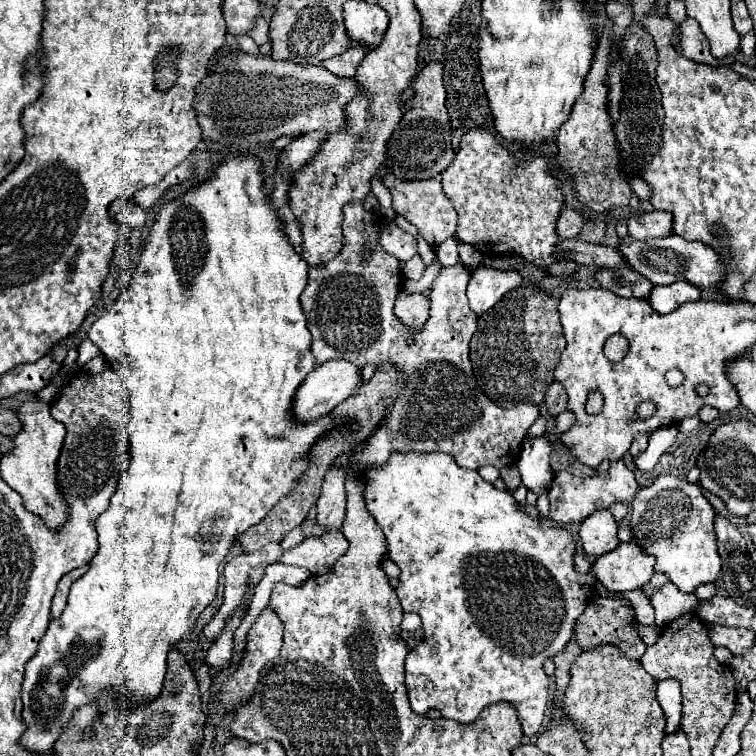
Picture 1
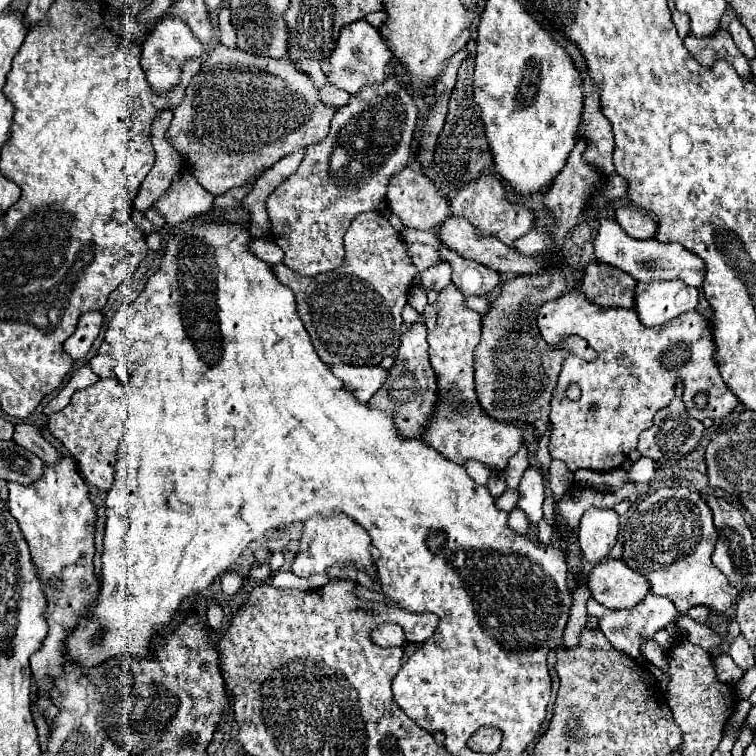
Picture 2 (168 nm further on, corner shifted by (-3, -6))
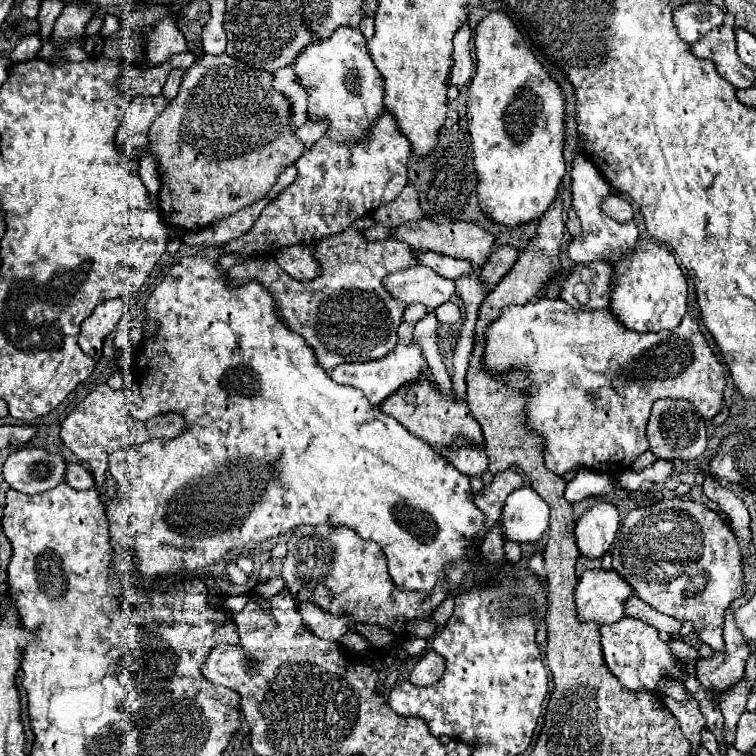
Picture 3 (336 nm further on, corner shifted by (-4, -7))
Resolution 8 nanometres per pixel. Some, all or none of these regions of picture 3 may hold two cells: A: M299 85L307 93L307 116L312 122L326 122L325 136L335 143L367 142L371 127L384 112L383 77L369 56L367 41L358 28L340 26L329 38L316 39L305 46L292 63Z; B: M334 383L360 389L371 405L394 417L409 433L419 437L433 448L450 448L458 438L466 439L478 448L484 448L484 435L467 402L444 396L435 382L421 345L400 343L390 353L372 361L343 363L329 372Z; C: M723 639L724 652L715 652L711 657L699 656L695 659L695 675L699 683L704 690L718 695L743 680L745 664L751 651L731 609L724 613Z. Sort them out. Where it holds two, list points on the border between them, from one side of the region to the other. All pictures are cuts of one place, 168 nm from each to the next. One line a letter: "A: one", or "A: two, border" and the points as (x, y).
A: one
B: two, border (436, 386), (431, 385), (421, 377), (410, 385), (403, 386), (393, 392), (380, 407)
C: one

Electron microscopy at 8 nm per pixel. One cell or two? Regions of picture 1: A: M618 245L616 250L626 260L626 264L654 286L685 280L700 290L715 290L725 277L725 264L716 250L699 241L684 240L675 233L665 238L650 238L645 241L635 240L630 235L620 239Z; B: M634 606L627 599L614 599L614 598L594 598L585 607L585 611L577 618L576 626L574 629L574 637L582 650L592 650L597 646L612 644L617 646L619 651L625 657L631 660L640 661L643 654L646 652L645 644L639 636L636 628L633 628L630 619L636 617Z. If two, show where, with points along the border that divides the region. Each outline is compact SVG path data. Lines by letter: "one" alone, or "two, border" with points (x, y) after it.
A: one
B: one

